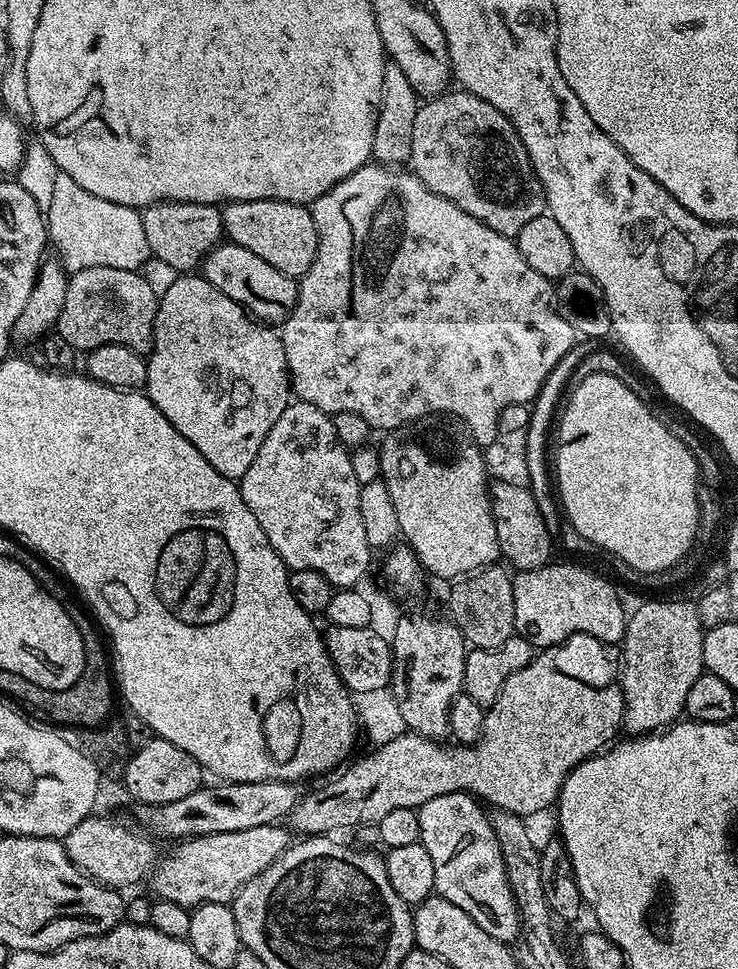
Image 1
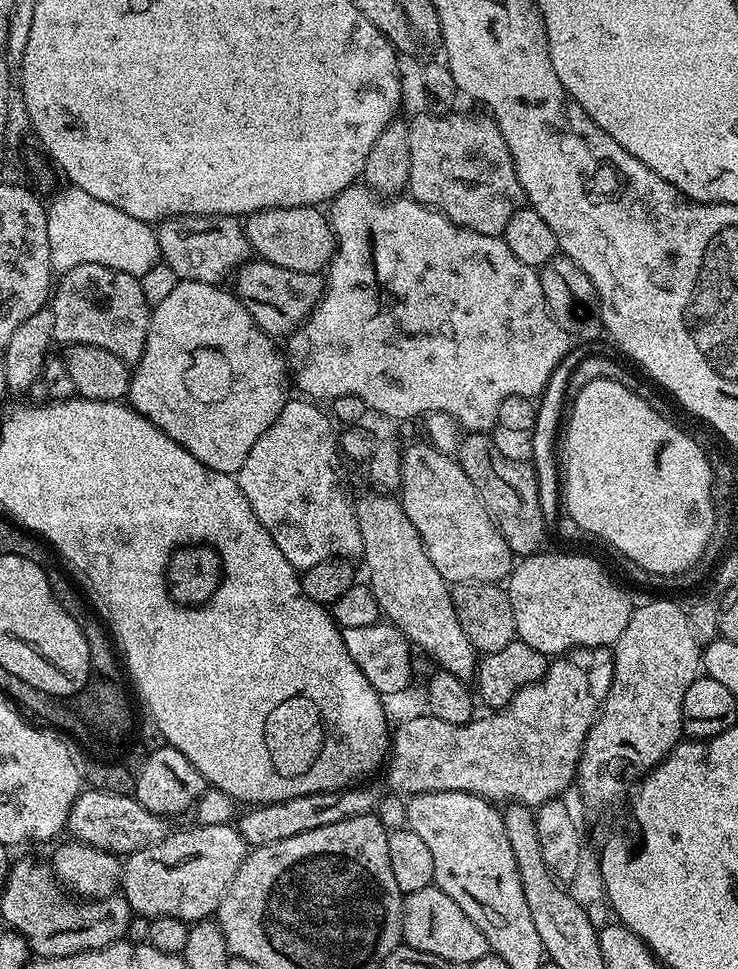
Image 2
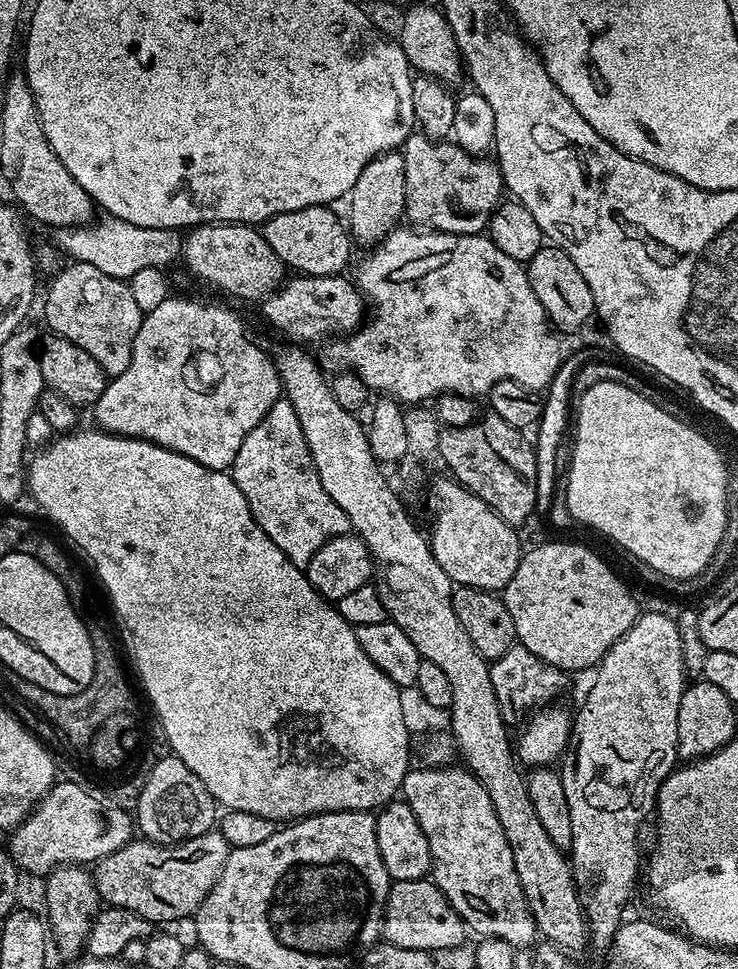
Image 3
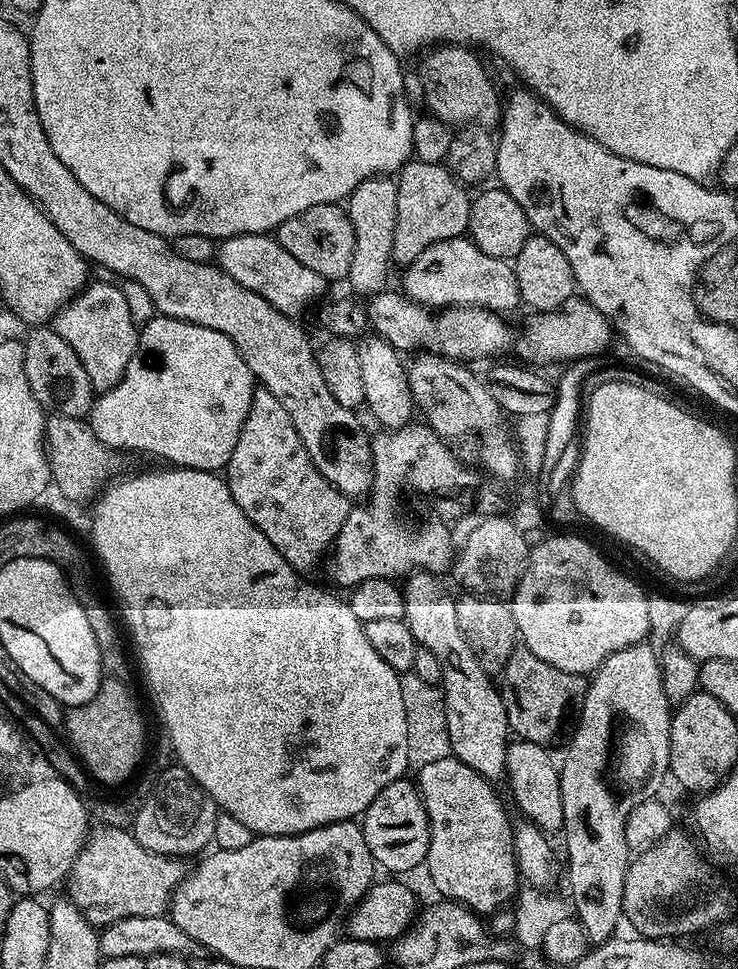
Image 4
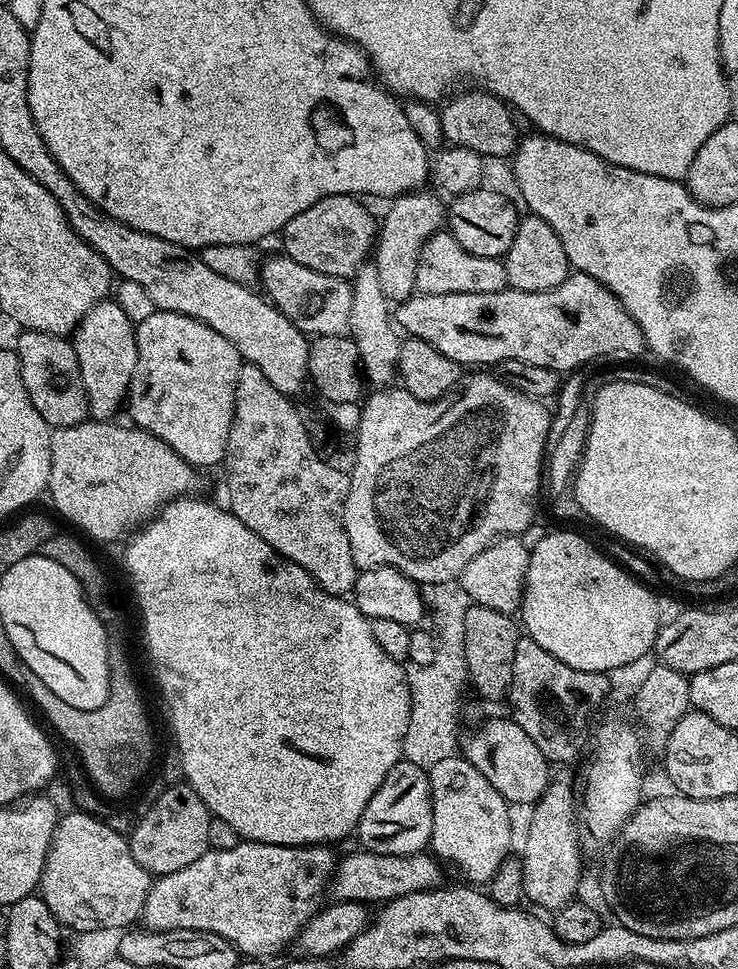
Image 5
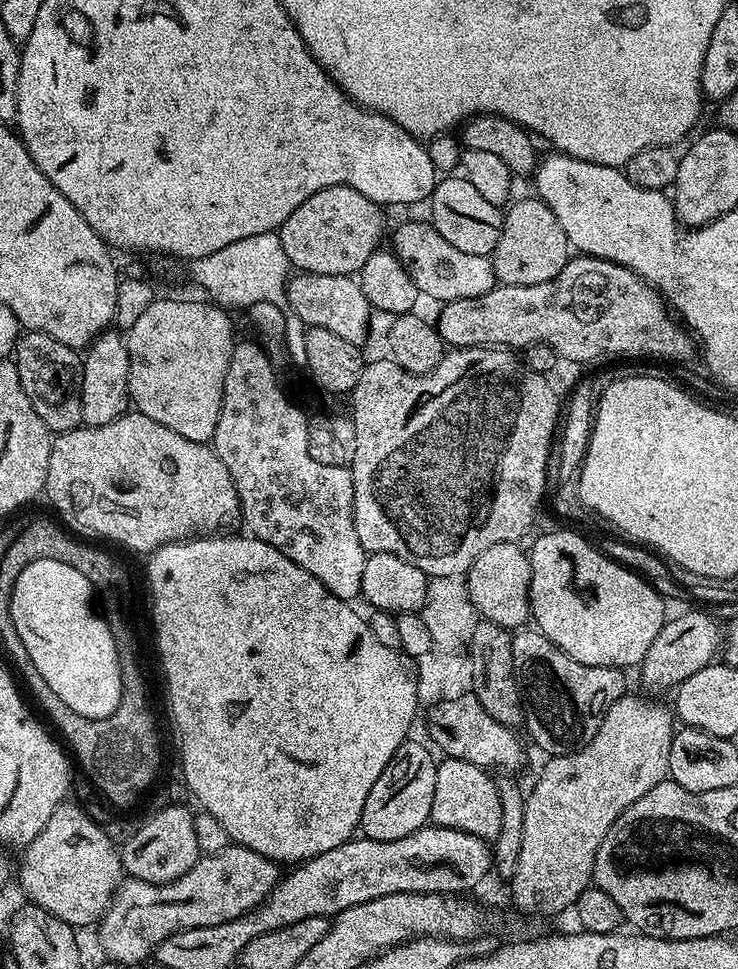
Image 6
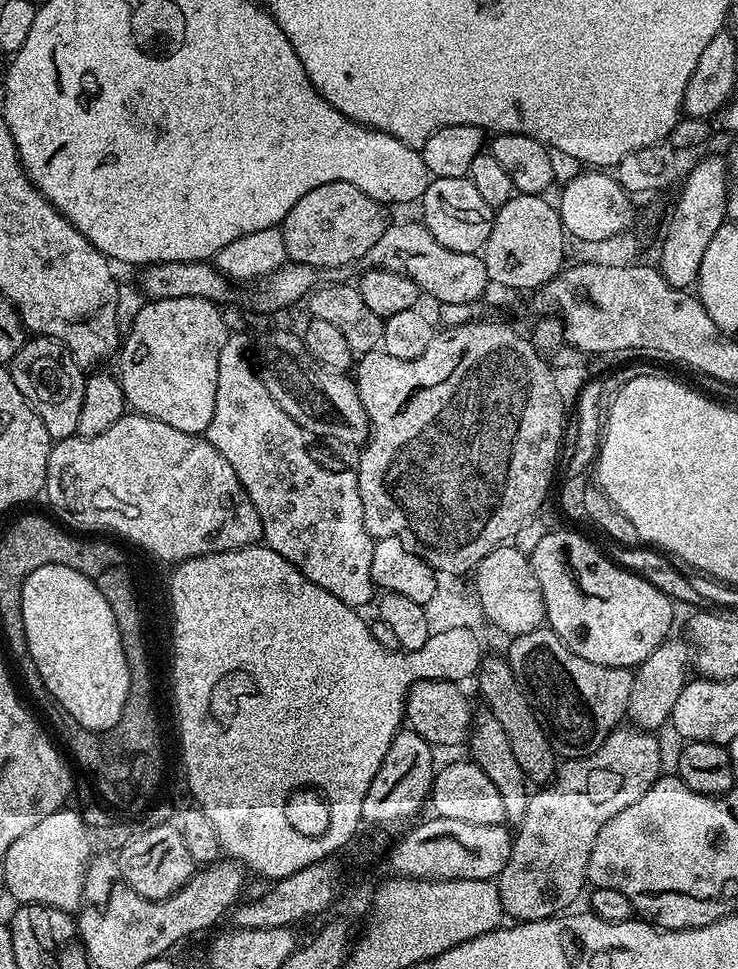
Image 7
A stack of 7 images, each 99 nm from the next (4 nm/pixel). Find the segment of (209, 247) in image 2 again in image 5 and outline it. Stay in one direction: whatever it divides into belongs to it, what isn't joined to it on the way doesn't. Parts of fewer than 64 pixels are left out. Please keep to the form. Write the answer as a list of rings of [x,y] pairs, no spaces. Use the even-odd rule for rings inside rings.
[[[277,254],[258,268],[258,284],[266,293],[267,299],[298,330],[309,337],[346,336],[350,330],[350,310],[354,306],[352,285],[343,276],[318,274],[318,270],[310,270],[301,264],[295,264],[289,256]]]

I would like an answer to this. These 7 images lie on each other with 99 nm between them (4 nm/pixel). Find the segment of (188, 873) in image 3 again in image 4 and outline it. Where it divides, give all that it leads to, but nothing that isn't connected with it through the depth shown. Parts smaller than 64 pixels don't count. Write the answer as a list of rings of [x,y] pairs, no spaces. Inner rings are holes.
[[[100,826],[89,835],[84,842],[84,848],[78,854],[78,858],[72,863],[72,870],[66,877],[68,884],[67,899],[78,906],[78,910],[94,926],[113,924],[122,918],[134,918],[135,916],[158,916],[171,905],[172,895],[176,888],[188,875],[190,868],[179,856],[163,856],[157,852],[147,852],[137,842],[131,831],[122,828],[110,828]]]

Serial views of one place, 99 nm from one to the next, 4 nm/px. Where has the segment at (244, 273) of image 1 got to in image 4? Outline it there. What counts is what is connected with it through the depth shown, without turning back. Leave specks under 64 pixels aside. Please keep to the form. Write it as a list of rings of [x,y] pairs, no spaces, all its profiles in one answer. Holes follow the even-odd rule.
[[[385,290],[383,292],[380,292],[377,296],[371,297],[367,301],[368,304],[368,316],[366,313],[364,313],[364,308],[357,302],[355,299],[352,300],[332,300],[329,299],[327,302],[321,303],[319,305],[318,311],[320,311],[320,324],[322,327],[325,328],[326,331],[328,331],[328,334],[331,334],[333,337],[336,338],[356,338],[361,335],[359,334],[360,331],[363,330],[364,327],[367,326],[368,320],[370,323],[372,323],[372,329],[371,331],[375,333],[375,335],[379,336],[381,340],[384,340],[387,344],[392,344],[394,347],[399,350],[401,353],[407,354],[408,351],[411,350],[411,348],[420,348],[416,350],[423,350],[425,353],[428,354],[435,354],[437,356],[446,356],[449,360],[455,360],[457,362],[472,362],[468,360],[480,360],[483,358],[483,356],[492,356],[495,354],[495,352],[500,352],[504,348],[504,324],[499,315],[497,313],[492,312],[489,310],[489,308],[475,308],[474,306],[466,306],[465,304],[455,304],[452,308],[441,308],[439,310],[433,310],[430,308],[424,307],[423,304],[415,304],[414,301],[409,300],[407,296],[405,296],[401,291],[396,290],[396,292],[392,292],[393,290]]]

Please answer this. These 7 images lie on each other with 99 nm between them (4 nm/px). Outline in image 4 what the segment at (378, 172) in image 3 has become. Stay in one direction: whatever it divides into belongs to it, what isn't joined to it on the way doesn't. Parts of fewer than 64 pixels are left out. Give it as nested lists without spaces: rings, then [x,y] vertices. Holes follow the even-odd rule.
[[[372,177],[359,184],[348,195],[346,211],[354,226],[354,258],[350,258],[350,270],[346,277],[346,284],[357,292],[355,293],[357,297],[371,298],[389,287],[388,268],[393,267],[392,242],[397,210],[397,186],[395,181],[389,177]]]

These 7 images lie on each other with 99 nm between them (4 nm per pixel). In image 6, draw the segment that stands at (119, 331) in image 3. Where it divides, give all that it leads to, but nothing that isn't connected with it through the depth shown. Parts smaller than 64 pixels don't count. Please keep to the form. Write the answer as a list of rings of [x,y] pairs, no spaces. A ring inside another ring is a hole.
[[[116,330],[101,332],[83,353],[82,367],[80,369],[82,418],[87,427],[97,428],[98,426],[106,426],[129,411],[129,378],[130,358],[128,357],[128,345],[125,337]]]

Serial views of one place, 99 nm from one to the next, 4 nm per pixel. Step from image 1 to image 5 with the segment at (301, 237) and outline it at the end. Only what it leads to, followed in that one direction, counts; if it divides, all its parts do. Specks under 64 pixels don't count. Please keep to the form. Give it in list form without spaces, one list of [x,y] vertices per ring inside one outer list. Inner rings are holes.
[[[327,196],[314,202],[314,206],[306,206],[282,230],[283,255],[295,264],[318,270],[318,274],[355,277],[356,271],[369,259],[378,237],[377,217],[372,217],[360,204],[363,203],[354,196]]]

